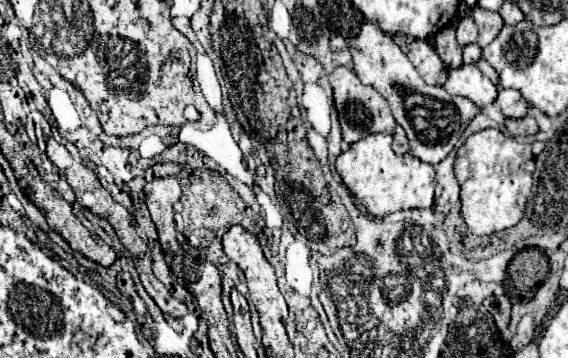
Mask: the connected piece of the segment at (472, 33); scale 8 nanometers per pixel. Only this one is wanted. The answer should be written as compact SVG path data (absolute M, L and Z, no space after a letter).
M470 16L462 18L460 24L458 24L458 32L456 32L456 40L458 40L458 46L464 48L468 44L476 44L476 38L478 38L478 28L474 24L474 20Z

